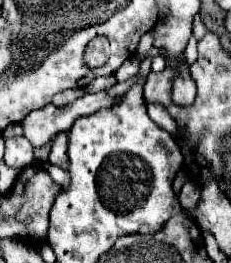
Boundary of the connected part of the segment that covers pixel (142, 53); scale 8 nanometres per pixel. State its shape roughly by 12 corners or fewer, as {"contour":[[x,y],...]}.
{"contour":[[152,29],[140,39],[136,57],[146,59],[148,51],[154,47]]}

